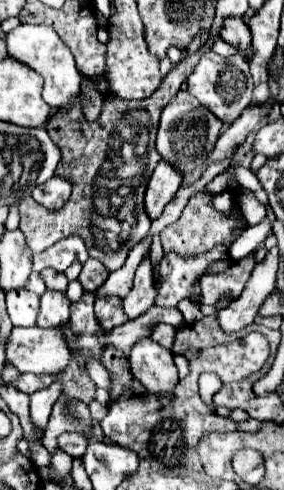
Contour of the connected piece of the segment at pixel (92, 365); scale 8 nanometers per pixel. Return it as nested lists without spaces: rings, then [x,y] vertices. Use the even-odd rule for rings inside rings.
[[[88,359],[86,362],[86,369],[90,378],[98,387],[102,387],[102,389],[106,389],[106,391],[110,389],[110,373],[106,371],[106,367],[99,361]]]

